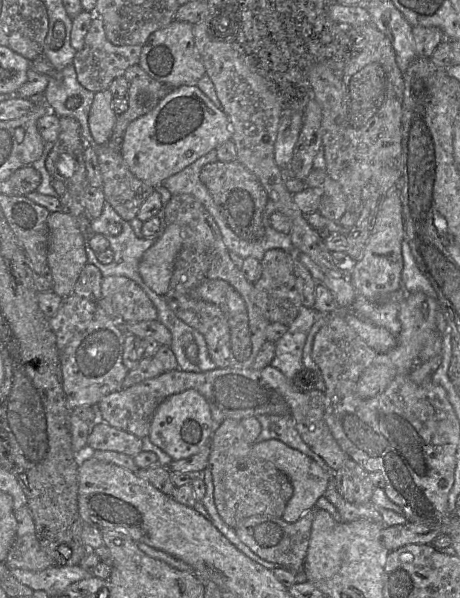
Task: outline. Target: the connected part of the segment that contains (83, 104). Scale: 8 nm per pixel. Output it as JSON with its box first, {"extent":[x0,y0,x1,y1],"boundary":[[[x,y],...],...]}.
{"extent":[42,64,98,148],"boundary":[[[72,64],[50,76],[42,102],[59,117],[73,117],[80,125],[80,134],[84,145],[98,148],[89,128],[89,111],[94,99],[94,92],[87,90],[77,80]]]}

